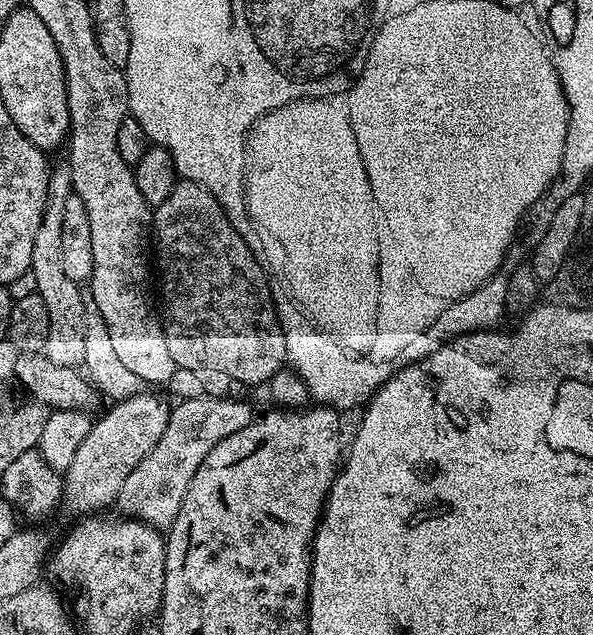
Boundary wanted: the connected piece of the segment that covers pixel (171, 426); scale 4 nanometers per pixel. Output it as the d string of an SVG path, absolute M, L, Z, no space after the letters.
M186 398L179 406L170 411L168 428L164 436L160 436L160 444L132 468L128 480L124 480L124 488L120 488L116 506L123 515L134 516L140 513L141 521L155 530L162 532L176 520L180 512L180 504L184 504L184 495L188 492L188 484L192 484L192 476L196 476L196 468L204 464L204 456L220 444L220 440L228 440L232 432L240 432L252 421L250 406L238 398Z

